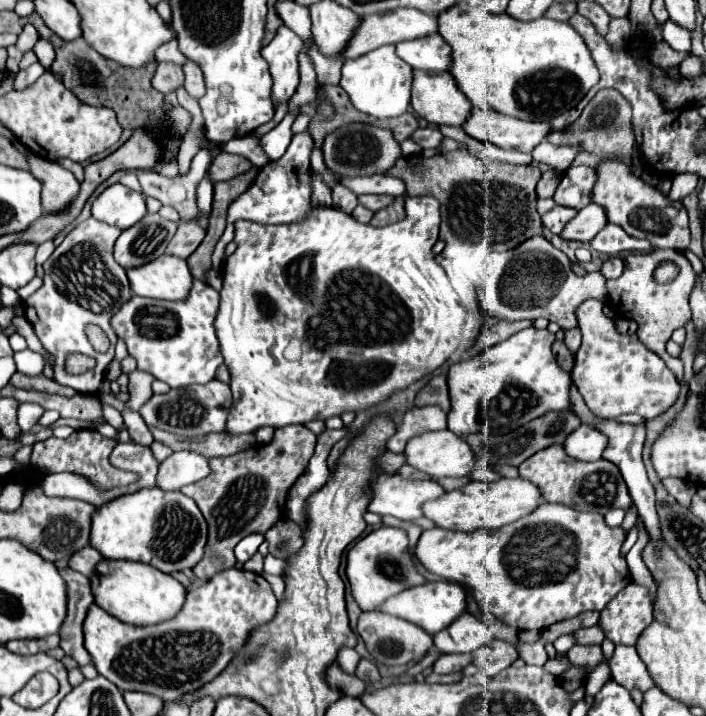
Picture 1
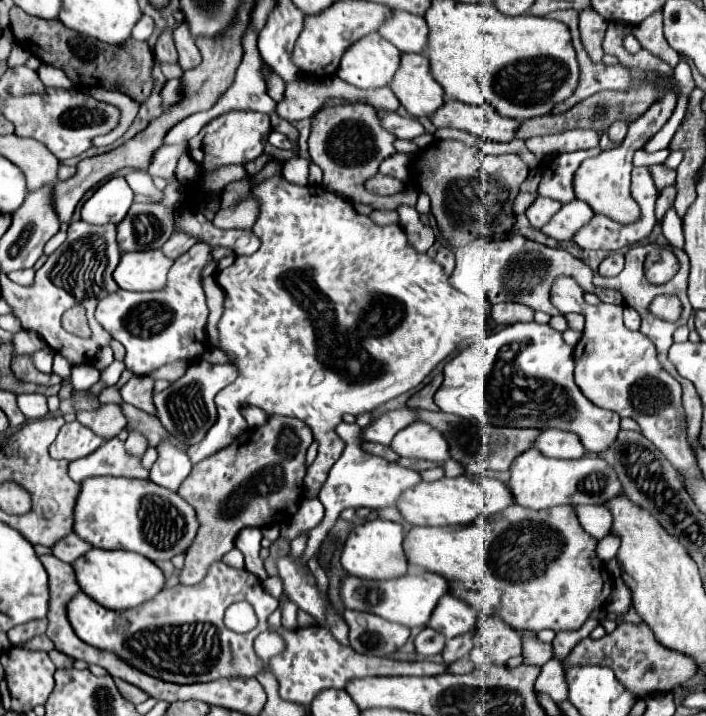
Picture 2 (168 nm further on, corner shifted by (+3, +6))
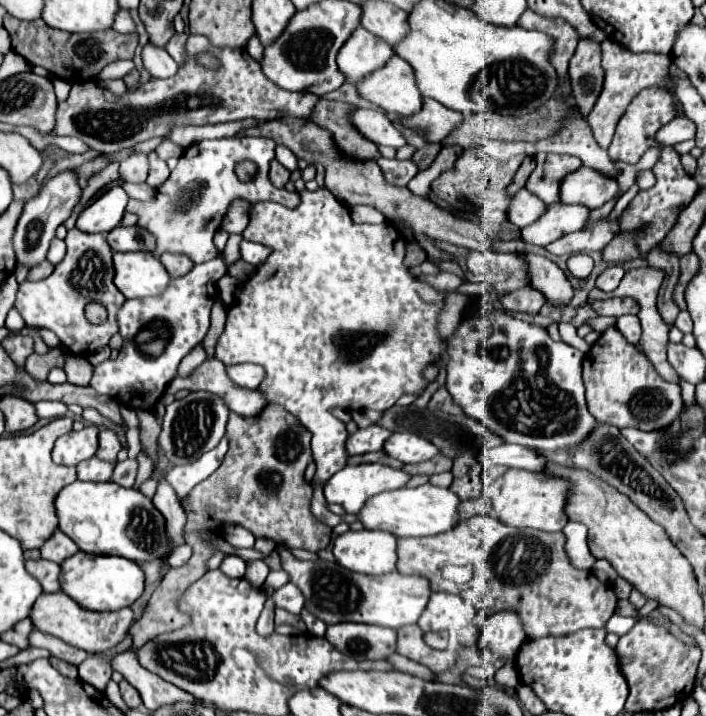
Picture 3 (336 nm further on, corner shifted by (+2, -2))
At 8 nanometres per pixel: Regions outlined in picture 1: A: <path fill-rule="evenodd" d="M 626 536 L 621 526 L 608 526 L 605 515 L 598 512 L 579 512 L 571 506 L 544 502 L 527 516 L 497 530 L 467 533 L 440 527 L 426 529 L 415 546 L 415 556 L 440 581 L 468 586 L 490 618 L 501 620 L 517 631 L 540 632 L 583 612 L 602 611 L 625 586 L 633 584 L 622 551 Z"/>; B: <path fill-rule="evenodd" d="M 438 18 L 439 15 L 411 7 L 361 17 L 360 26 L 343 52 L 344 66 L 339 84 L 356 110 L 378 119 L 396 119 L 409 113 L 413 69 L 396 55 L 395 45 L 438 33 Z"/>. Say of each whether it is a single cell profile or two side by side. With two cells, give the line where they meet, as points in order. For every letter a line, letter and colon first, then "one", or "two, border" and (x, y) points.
A: one
B: two, border (394, 45), (380, 45), (358, 57), (346, 58), (344, 60)

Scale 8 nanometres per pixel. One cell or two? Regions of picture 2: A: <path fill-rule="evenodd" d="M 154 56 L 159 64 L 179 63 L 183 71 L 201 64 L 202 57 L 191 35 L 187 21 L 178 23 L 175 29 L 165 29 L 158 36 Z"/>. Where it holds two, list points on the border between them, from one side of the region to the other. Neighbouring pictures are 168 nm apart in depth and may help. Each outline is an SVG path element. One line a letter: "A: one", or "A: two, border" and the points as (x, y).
A: two, border (174, 29), (171, 32), (178, 62)

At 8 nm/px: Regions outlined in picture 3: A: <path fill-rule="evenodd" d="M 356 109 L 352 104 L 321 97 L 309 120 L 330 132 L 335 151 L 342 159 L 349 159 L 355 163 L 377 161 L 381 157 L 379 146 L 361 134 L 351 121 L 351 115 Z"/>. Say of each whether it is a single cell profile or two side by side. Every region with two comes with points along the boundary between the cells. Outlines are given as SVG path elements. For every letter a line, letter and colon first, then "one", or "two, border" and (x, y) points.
A: one

